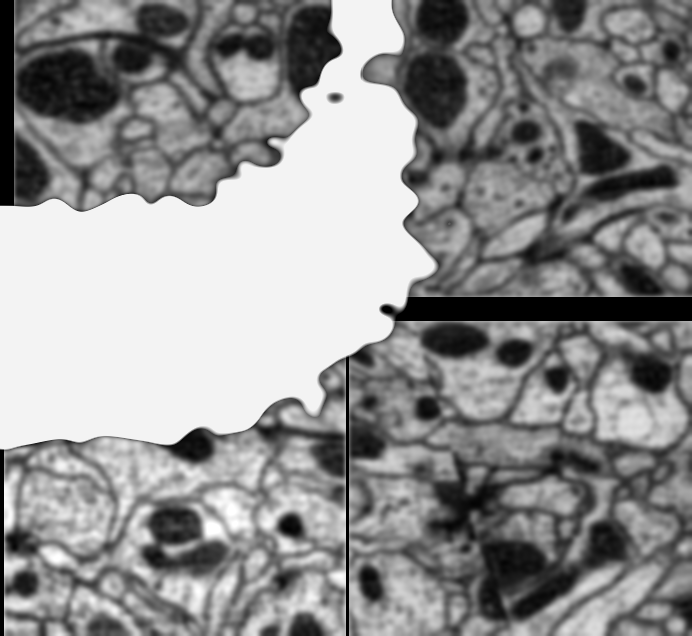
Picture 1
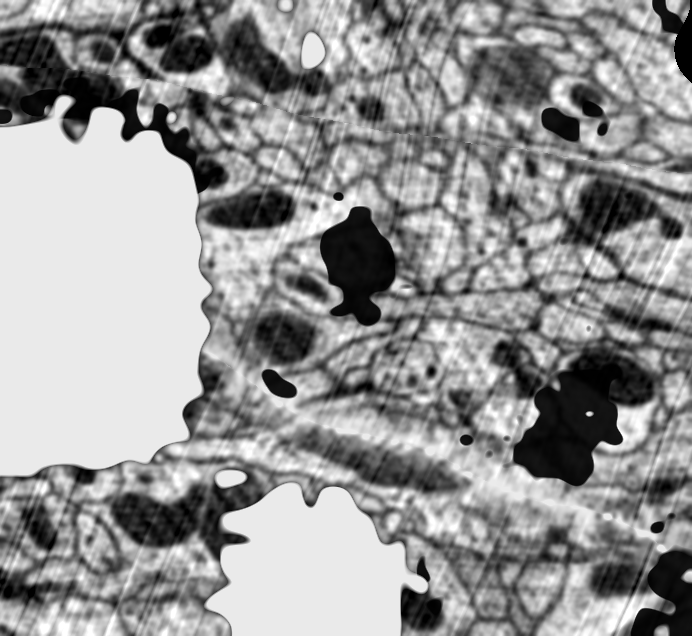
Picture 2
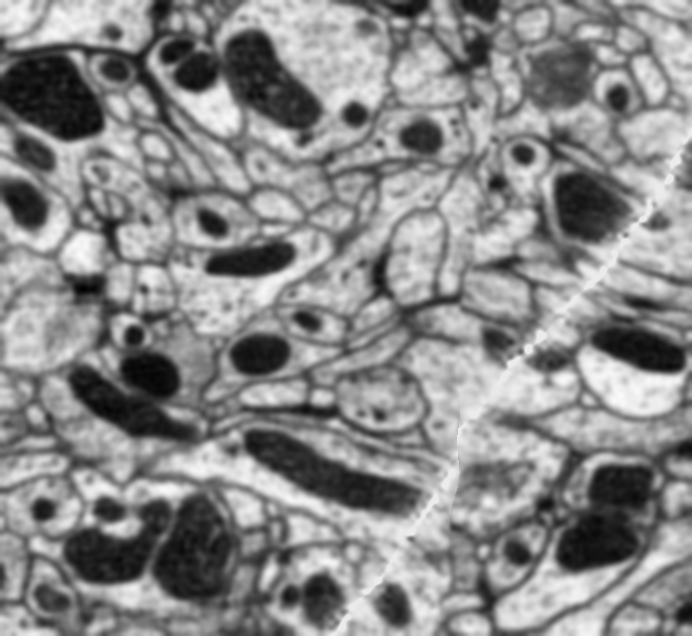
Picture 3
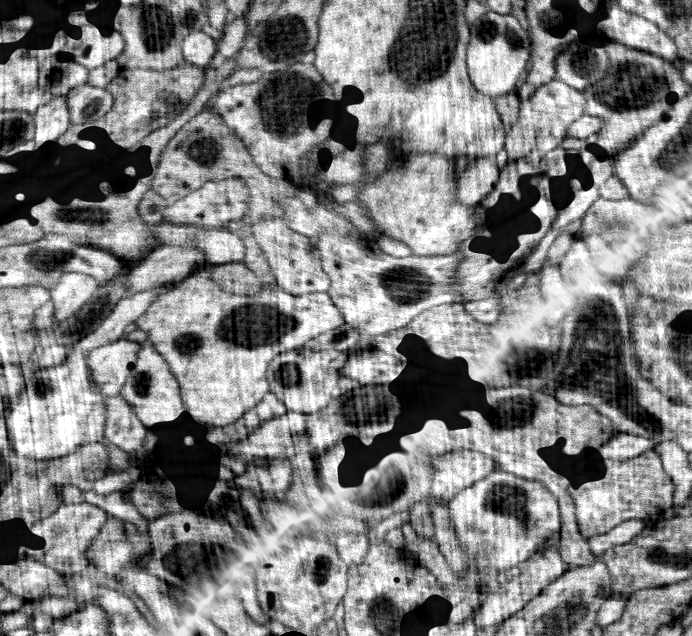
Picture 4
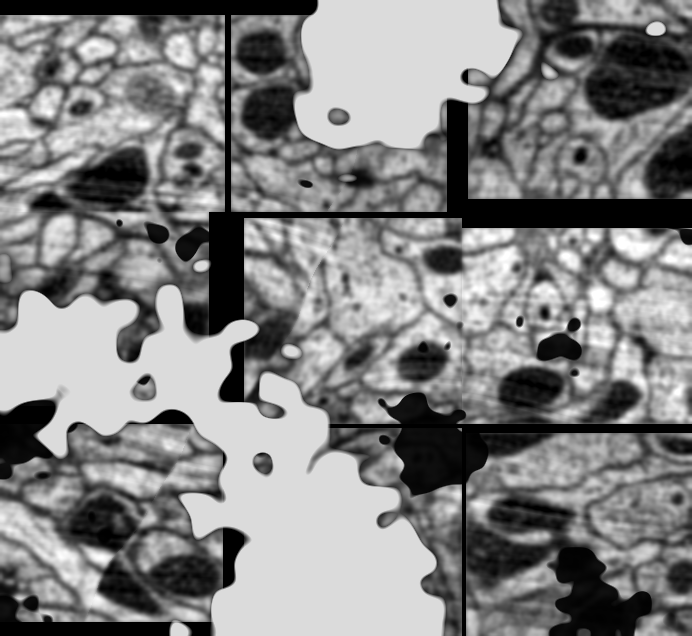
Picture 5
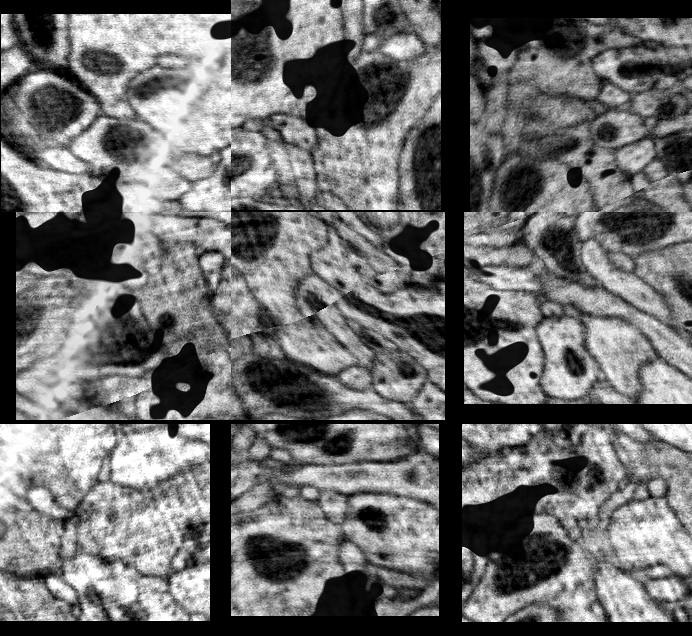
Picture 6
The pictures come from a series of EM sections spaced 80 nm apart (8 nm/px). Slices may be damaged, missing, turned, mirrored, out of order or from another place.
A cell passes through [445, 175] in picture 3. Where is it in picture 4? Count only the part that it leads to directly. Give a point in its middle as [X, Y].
[377, 290]

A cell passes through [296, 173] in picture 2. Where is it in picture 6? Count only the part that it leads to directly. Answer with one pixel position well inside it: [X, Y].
[196, 167]

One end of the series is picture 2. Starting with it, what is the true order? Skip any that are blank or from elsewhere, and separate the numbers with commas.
2, 3, 5, 1, 4, 6

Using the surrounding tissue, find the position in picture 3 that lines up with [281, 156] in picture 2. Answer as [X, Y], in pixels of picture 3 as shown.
[287, 200]

